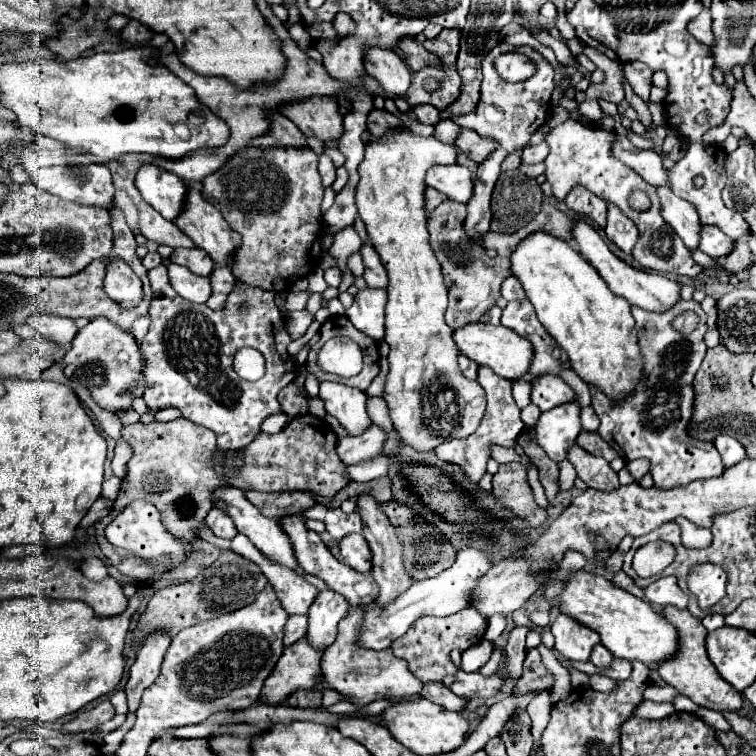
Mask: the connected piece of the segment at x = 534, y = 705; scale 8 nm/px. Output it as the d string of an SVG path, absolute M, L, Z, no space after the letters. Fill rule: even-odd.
M549 691L537 695L537 697L527 705L527 711L529 711L532 722L531 734L534 739L533 751L539 750L539 741L545 727L549 723L551 709L553 709L553 701L551 701L551 693L549 693Z

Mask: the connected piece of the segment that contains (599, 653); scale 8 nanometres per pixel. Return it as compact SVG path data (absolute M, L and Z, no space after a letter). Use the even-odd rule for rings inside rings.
M601 643L595 645L595 649L591 651L591 663L599 669L605 669L605 667L611 665L611 661L613 661L613 655Z

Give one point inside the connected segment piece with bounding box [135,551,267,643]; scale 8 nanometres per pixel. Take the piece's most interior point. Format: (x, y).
(232, 581)

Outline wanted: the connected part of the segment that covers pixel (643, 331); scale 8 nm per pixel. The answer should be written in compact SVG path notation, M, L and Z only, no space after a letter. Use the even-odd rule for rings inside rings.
M679 301L667 313L651 313L639 307L631 307L631 313L637 321L639 345L643 353L645 377L639 383L639 389L627 397L621 405L613 407L607 397L595 387L591 387L591 407L597 411L601 419L599 435L625 459L649 459L651 475L655 487L673 489L687 485L695 479L719 477L723 473L723 463L719 451L713 443L695 441L687 435L687 423L693 411L693 377L705 357L703 335L707 331L705 311L697 301ZM685 311L693 311L699 315L699 325L691 333L679 333L671 321Z

